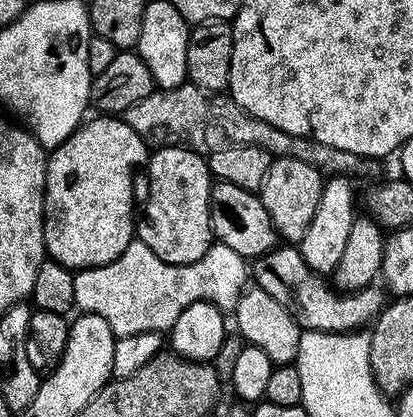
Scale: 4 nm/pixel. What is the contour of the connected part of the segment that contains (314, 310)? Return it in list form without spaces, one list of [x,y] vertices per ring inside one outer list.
[[[278,245],[264,257],[258,258],[252,264],[251,275],[256,286],[261,287],[263,293],[271,293],[271,297],[275,297],[275,301],[279,301],[279,305],[283,305],[283,309],[290,311],[294,321],[307,331],[355,331],[364,328],[376,320],[382,307],[387,303],[387,299],[381,296],[382,288],[380,286],[377,288],[377,285],[364,287],[362,291],[350,291],[342,294],[331,285],[328,278],[318,275],[316,271],[307,266],[300,250],[293,245]]]

